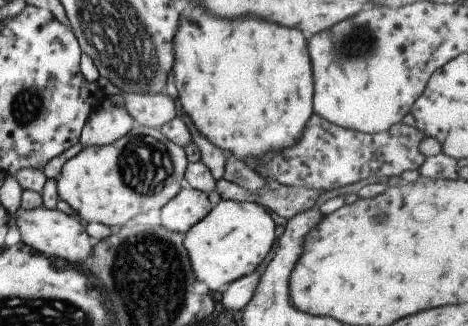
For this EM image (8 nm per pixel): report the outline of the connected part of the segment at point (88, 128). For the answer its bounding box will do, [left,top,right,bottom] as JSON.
[79,96,134,147]

